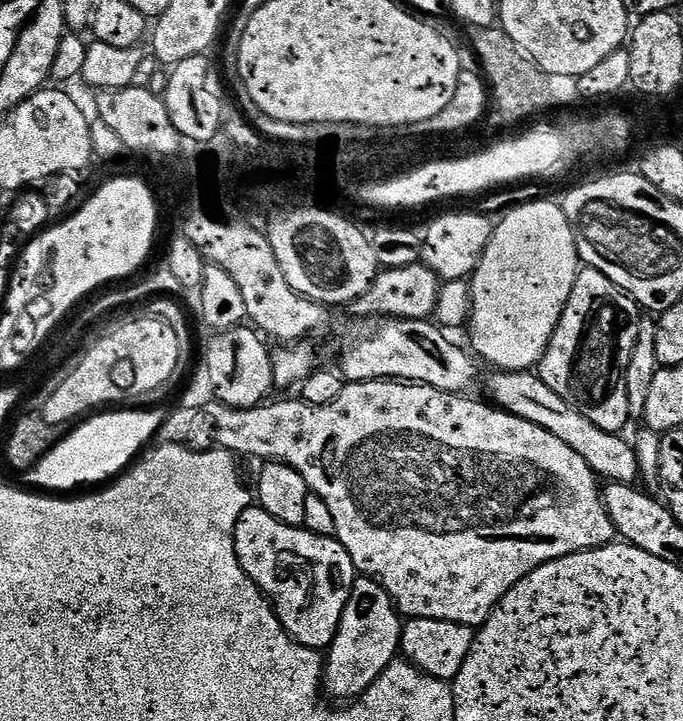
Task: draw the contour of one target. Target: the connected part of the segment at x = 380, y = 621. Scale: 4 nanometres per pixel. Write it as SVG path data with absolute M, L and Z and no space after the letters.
M363 574L357 575L356 581L354 582L354 590L350 594L350 602L346 602L346 610L342 614L340 619L340 628L336 632L336 636L332 639L332 643L326 652L326 671L323 673L322 680L326 685L326 692L332 696L337 696L338 699L344 700L340 702L352 702L357 698L363 696L364 692L372 685L383 672L386 671L388 665L393 663L397 659L398 653L400 652L400 634L402 631L402 616L396 607L396 603L392 601L392 596L386 591L383 586L380 585L377 580L372 579L371 576L365 576Z

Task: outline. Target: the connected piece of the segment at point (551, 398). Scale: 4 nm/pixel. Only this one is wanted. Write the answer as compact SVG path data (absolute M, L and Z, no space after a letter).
M507 370L493 371L492 381L488 388L492 391L491 399L503 411L510 412L514 416L521 416L526 422L537 424L538 427L546 429L550 434L554 434L566 446L570 446L584 461L589 469L599 477L605 476L605 481L617 484L635 485L636 471L640 464L636 461L636 452L623 439L623 435L614 432L603 432L594 422L586 419L581 412L575 412L564 399L546 382L541 380L539 375L531 371L510 372Z

